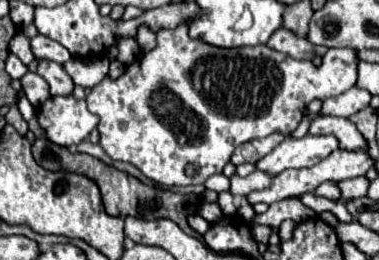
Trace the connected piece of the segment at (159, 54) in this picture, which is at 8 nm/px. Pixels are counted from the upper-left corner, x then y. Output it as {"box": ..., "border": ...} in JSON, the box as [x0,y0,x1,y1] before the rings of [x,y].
{"box":[85,23,359,185],"border":[[[183,23],[183,25],[177,25],[175,29],[159,29],[157,31],[157,45],[155,45],[155,49],[151,49],[147,53],[141,53],[129,67],[125,67],[121,77],[117,77],[117,79],[105,77],[99,85],[95,85],[89,91],[85,101],[87,101],[87,109],[91,113],[99,115],[99,127],[97,127],[101,131],[99,145],[105,149],[105,153],[111,159],[133,163],[145,177],[149,177],[149,179],[153,179],[155,183],[161,183],[161,185],[193,185],[193,183],[205,183],[207,177],[211,177],[215,173],[221,173],[225,163],[231,159],[231,155],[233,155],[237,145],[247,143],[251,139],[267,137],[271,133],[283,133],[283,135],[293,133],[297,129],[297,125],[301,123],[303,107],[307,107],[313,99],[321,99],[323,101],[327,97],[341,95],[341,93],[345,93],[347,89],[351,89],[357,83],[357,65],[359,65],[357,51],[349,49],[349,47],[345,47],[345,49],[329,49],[327,55],[323,57],[321,67],[315,67],[311,61],[297,61],[297,59],[293,59],[293,57],[289,57],[285,53],[269,49],[267,45],[235,47],[235,49],[215,47],[215,45],[209,45],[209,43],[205,43],[201,39],[191,39],[189,33],[187,33],[187,25]]]}

